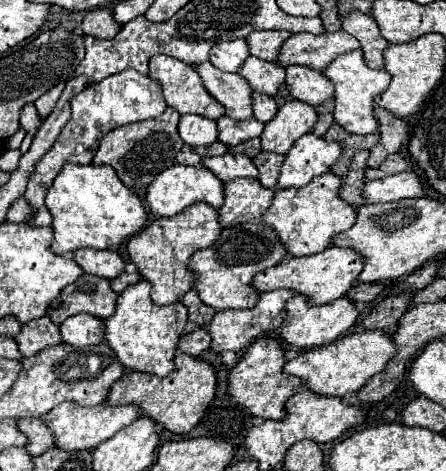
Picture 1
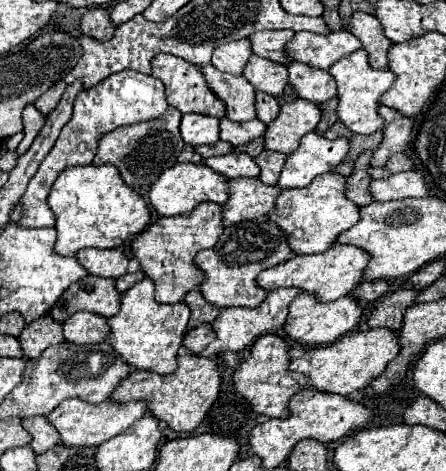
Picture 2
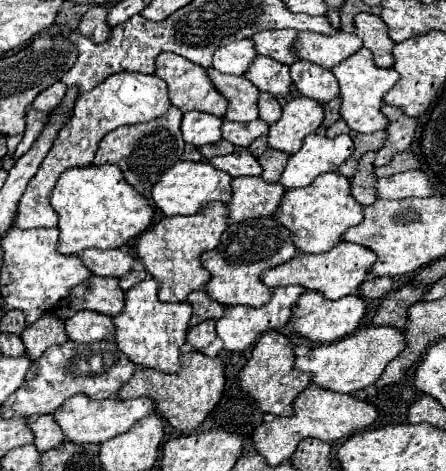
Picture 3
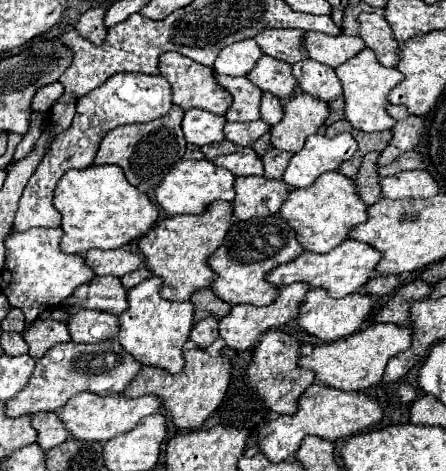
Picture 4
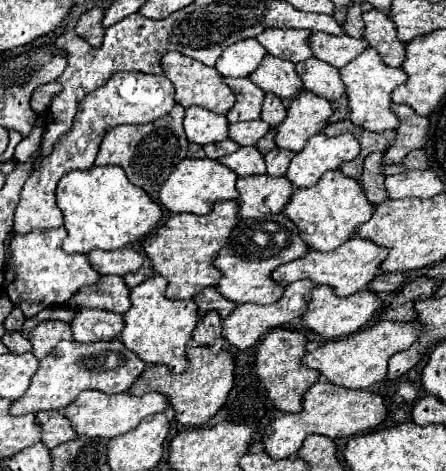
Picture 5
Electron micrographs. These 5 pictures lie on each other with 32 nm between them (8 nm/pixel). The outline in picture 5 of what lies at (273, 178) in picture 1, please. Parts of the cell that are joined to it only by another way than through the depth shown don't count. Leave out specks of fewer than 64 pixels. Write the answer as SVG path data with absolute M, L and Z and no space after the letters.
M274 148L266 154L266 168L270 176L284 176L288 170L290 160L296 156L296 152L292 150L282 150L282 148Z

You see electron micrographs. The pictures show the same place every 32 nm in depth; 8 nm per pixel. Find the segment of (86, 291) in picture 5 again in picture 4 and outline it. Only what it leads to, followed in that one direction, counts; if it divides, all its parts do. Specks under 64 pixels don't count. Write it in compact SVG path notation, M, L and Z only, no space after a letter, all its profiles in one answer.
M96 276L94 282L76 288L76 292L64 300L60 308L72 314L78 312L78 308L90 308L120 316L128 308L128 290L122 286L118 276Z

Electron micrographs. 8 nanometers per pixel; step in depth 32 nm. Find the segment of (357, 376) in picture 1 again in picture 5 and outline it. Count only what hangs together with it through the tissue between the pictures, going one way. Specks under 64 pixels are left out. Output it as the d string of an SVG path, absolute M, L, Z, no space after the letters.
M376 322L370 328L358 330L350 336L338 338L338 340L328 340L324 342L322 348L316 348L314 352L304 356L304 366L318 370L324 378L330 382L344 386L344 388L368 388L378 382L386 380L388 374L388 360L410 348L418 336L424 332L424 324L420 322Z

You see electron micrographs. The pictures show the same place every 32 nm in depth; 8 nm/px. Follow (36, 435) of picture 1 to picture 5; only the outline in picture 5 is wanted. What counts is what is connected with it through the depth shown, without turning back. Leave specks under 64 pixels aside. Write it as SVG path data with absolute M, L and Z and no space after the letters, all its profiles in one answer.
M60 410L38 412L36 418L42 424L42 442L48 448L54 448L54 446L58 446L62 442L78 438L78 434L72 428L72 422Z

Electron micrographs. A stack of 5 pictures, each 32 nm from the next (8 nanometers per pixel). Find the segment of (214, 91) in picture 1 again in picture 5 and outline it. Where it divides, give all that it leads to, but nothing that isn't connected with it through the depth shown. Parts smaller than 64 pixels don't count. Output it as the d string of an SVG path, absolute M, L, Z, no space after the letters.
M224 78L228 86L236 92L236 104L228 110L226 118L234 122L242 120L258 120L264 104L264 92L250 78Z

